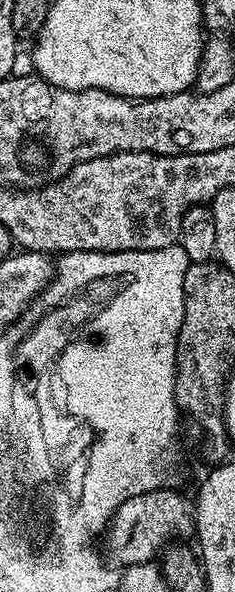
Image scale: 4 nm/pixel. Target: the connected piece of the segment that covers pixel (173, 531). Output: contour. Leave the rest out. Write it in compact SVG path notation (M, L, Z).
M171 488L137 494L124 501L118 506L104 535L104 542L106 541L106 547L110 550L109 564L119 569L135 567L153 560L154 555L157 552L158 555L170 542L184 541L188 536L191 538L196 531L195 510L191 500L189 502Z

